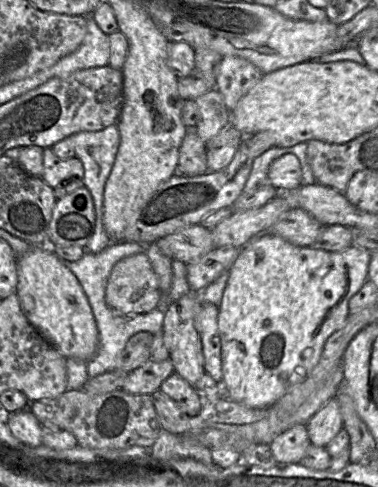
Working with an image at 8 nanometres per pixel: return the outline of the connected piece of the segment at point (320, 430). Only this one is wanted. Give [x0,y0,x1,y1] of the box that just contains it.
[306,398,343,447]

